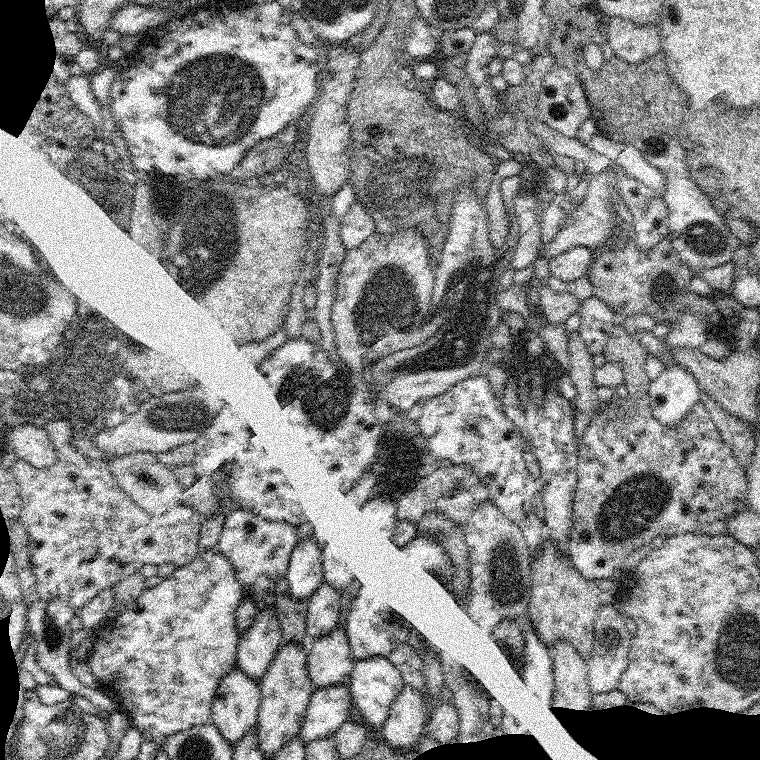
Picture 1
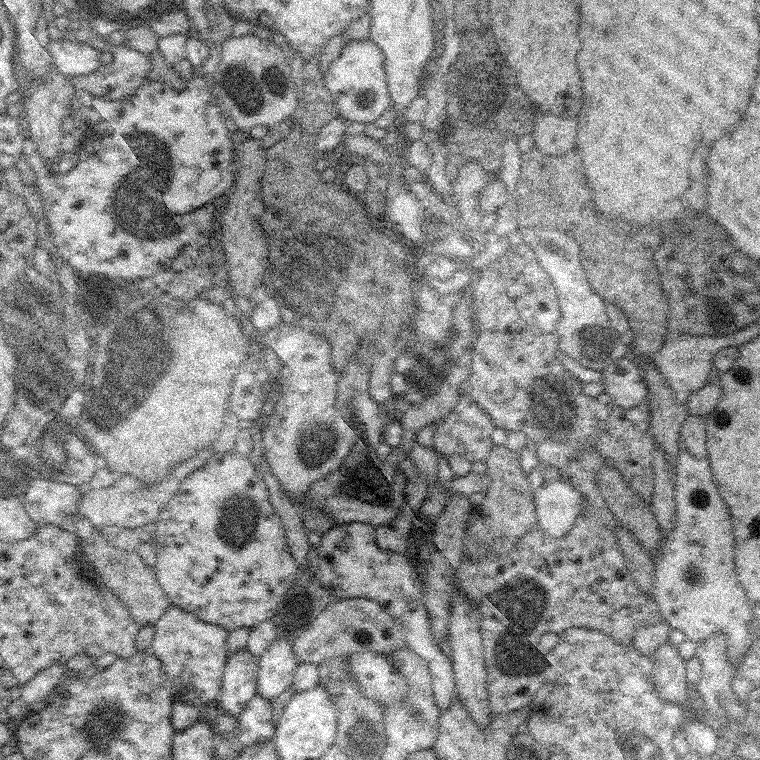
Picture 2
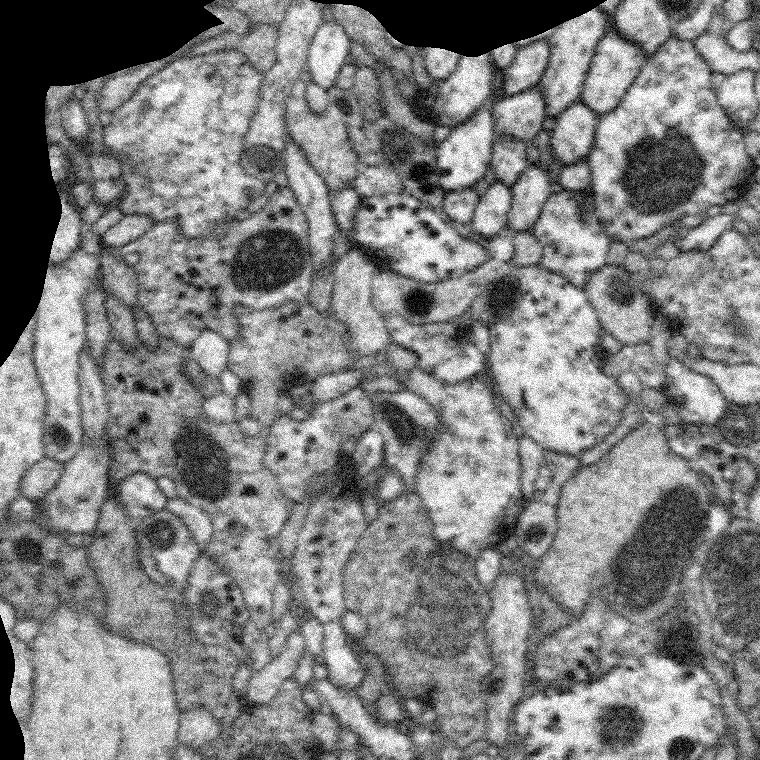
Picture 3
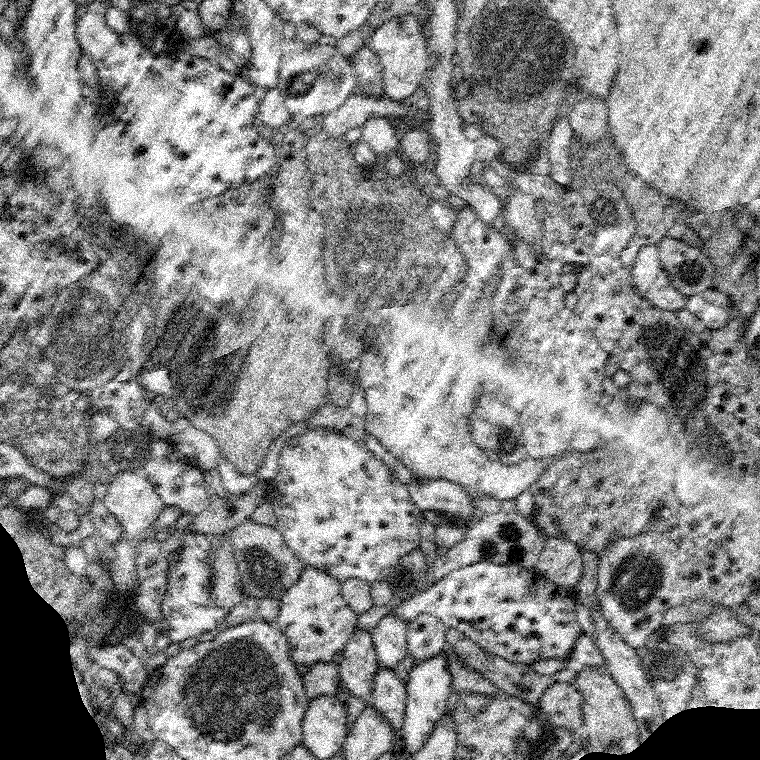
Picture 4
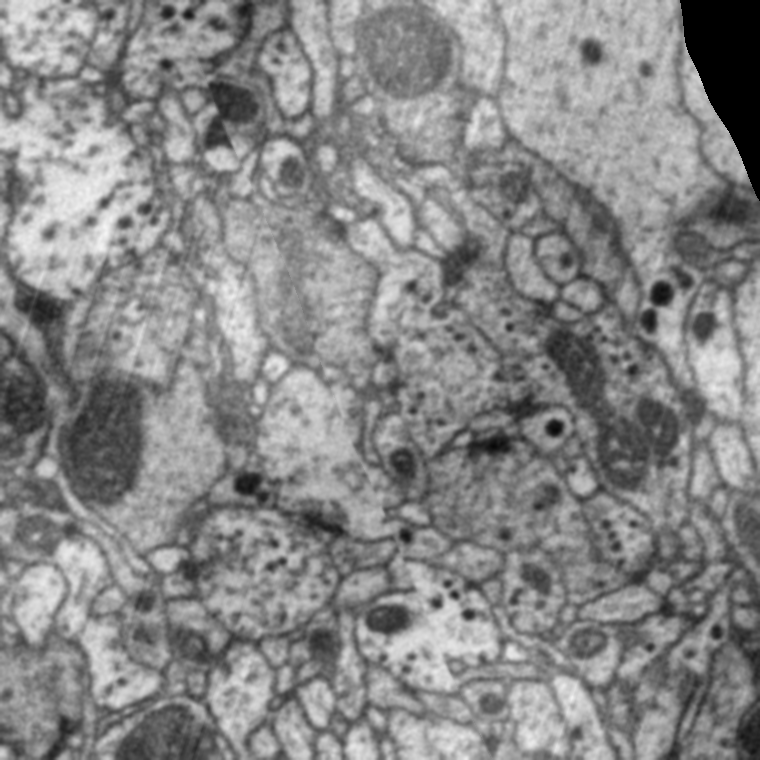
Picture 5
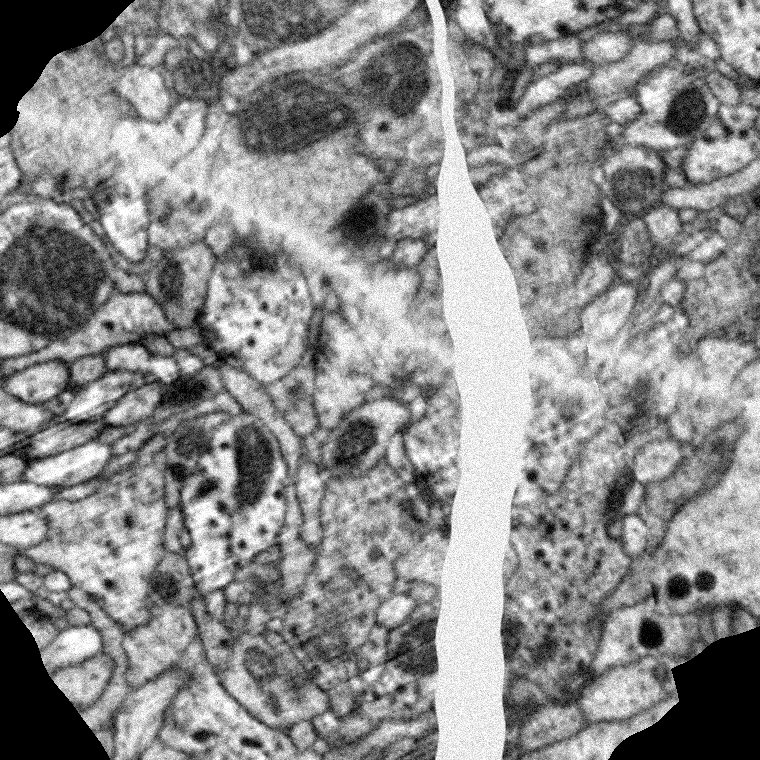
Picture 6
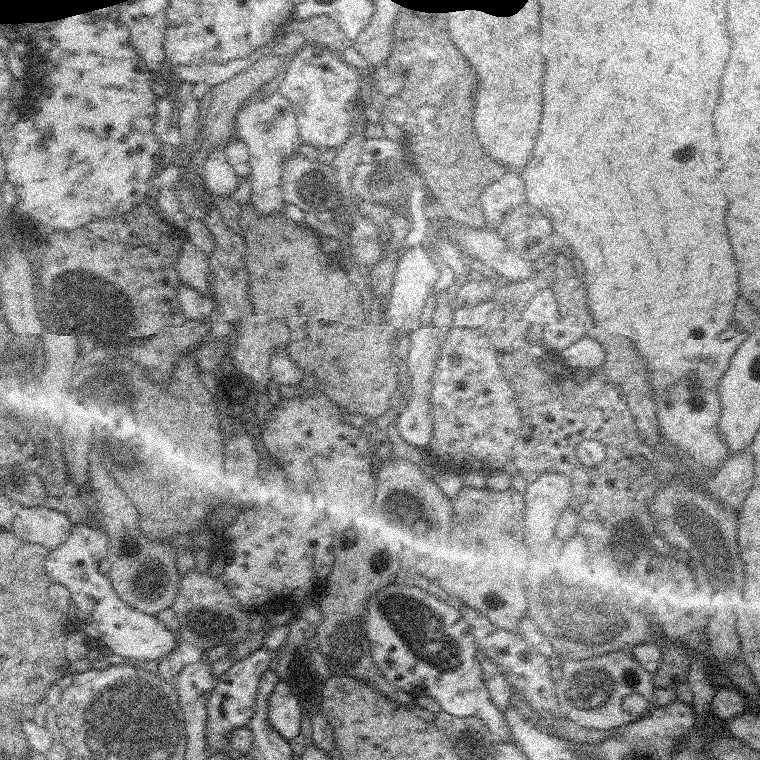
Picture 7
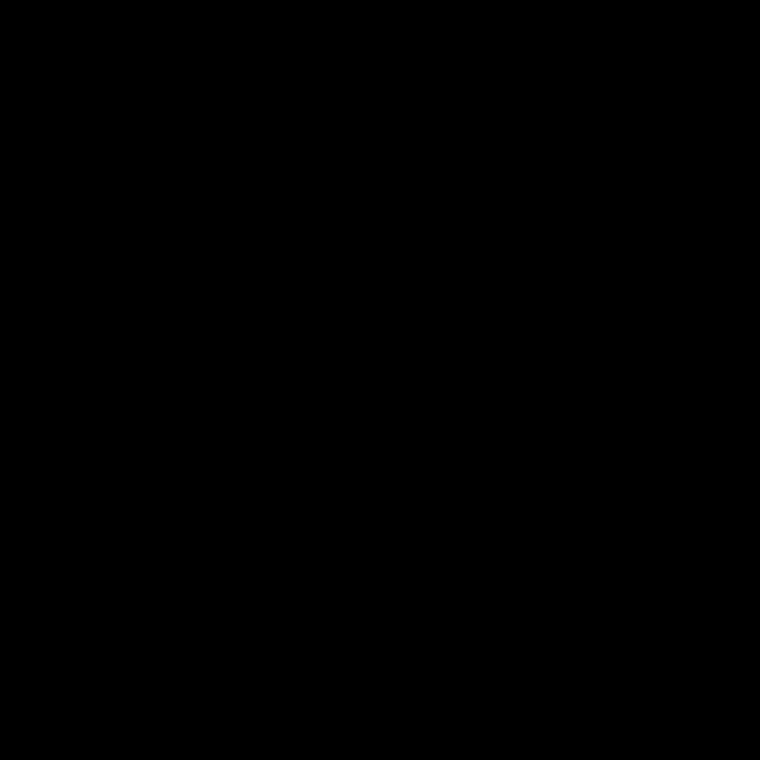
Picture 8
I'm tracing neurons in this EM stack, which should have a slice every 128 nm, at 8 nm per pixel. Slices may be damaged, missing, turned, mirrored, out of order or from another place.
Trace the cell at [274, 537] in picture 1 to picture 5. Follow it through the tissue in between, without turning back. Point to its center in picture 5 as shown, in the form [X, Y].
[241, 686]

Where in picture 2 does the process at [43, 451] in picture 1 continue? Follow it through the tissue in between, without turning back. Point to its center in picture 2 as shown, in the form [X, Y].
[6, 517]

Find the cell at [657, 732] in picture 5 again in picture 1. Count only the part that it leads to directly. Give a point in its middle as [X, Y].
[709, 630]

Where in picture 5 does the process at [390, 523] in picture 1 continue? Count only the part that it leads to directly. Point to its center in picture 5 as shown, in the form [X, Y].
[316, 695]

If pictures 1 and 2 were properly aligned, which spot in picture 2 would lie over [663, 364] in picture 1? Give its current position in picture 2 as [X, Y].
[550, 463]

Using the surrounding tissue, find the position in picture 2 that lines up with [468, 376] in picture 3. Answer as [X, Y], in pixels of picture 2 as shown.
[318, 545]

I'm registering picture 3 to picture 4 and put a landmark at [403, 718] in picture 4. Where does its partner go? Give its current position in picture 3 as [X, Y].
[496, 116]

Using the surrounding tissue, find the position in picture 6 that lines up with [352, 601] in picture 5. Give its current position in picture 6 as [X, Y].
[256, 402]

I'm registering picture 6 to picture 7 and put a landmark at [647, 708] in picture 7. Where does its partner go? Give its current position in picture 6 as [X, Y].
[275, 728]

